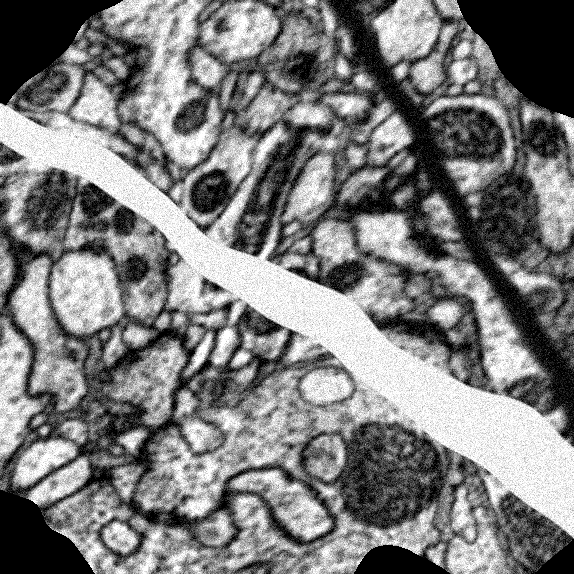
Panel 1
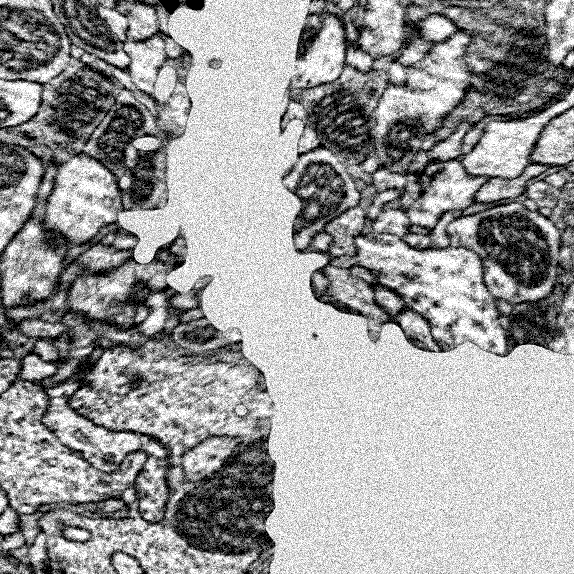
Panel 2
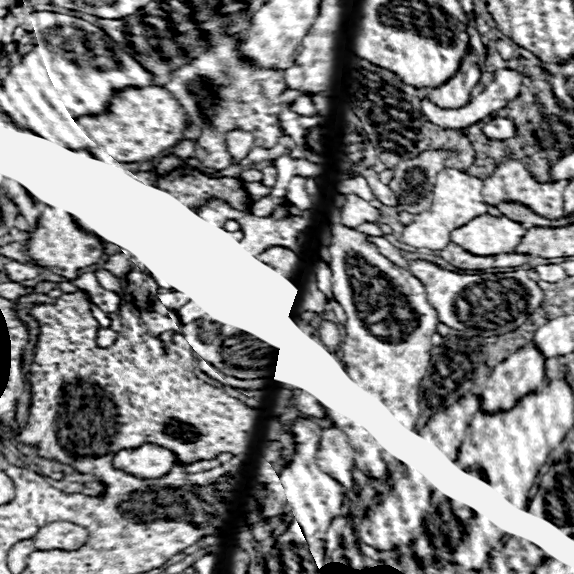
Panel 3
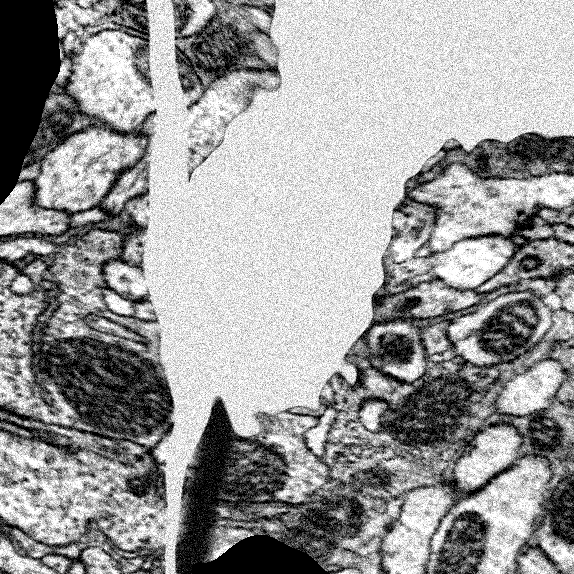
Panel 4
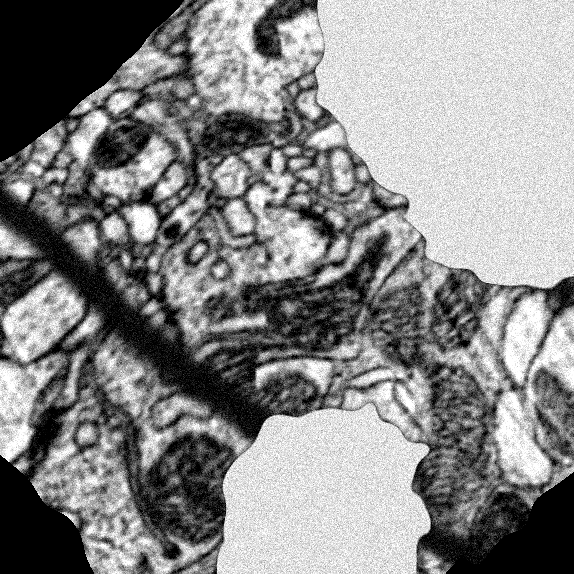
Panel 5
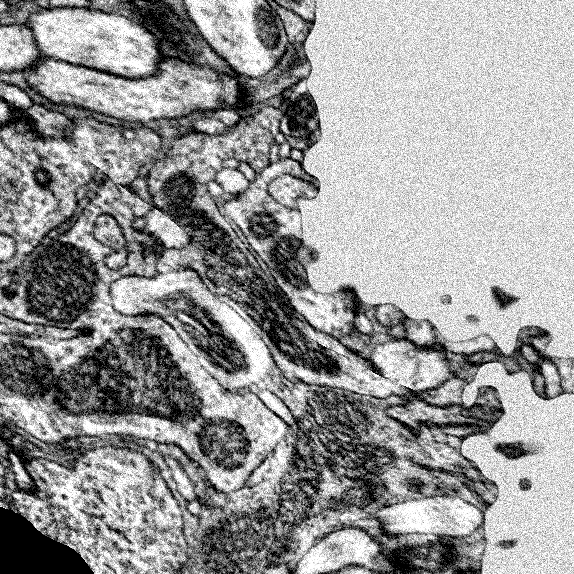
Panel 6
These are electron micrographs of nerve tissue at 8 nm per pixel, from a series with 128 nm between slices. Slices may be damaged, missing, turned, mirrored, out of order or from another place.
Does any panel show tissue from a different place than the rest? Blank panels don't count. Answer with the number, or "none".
none

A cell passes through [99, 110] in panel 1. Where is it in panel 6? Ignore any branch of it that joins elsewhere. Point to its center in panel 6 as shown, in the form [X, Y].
[183, 89]

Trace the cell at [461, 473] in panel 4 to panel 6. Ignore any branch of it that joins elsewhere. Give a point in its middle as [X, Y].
[350, 546]

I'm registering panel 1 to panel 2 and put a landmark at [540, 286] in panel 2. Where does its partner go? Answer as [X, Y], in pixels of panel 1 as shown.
[505, 155]

